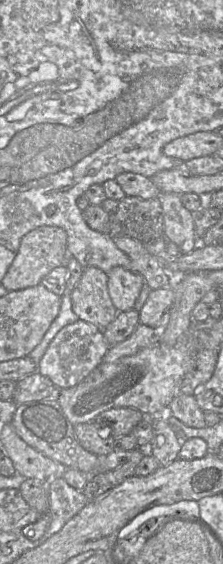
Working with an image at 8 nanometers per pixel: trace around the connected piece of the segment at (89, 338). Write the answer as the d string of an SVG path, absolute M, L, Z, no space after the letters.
M78 319L57 333L39 362L38 372L48 377L58 389L74 387L103 362L109 348L103 331Z

